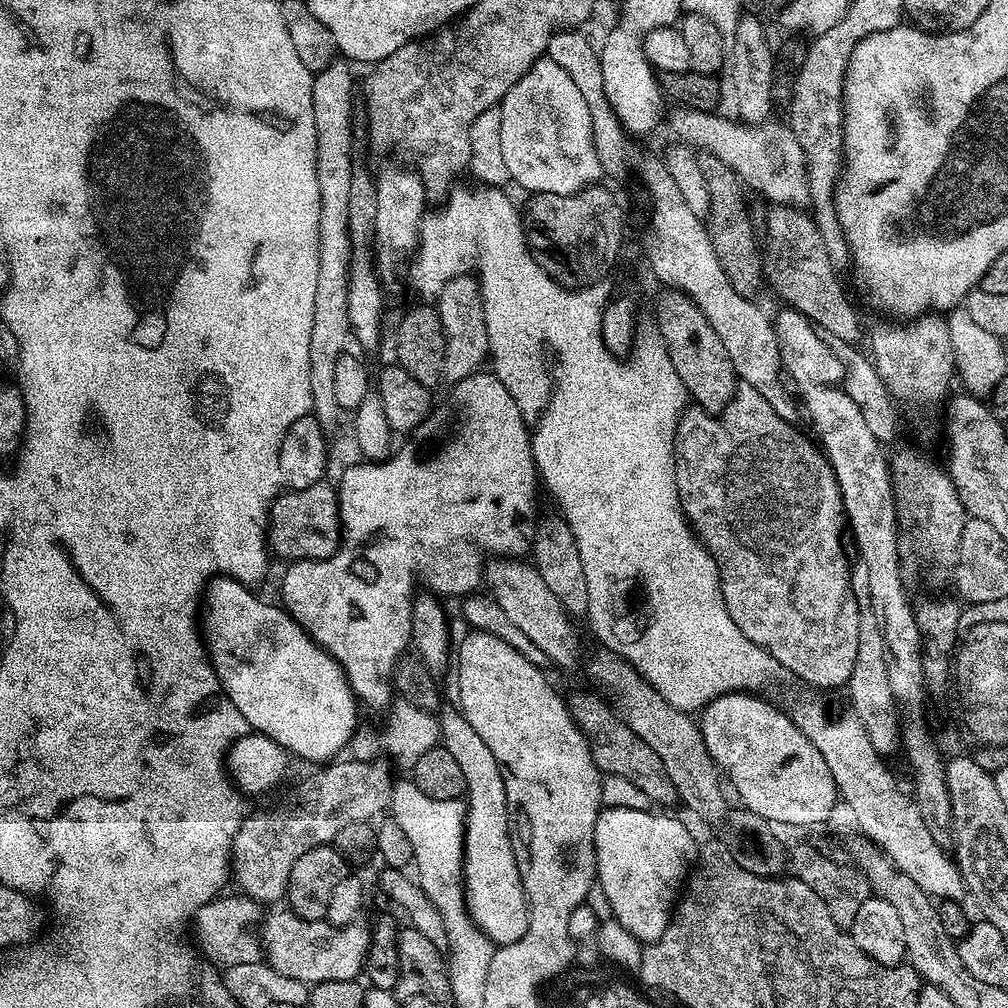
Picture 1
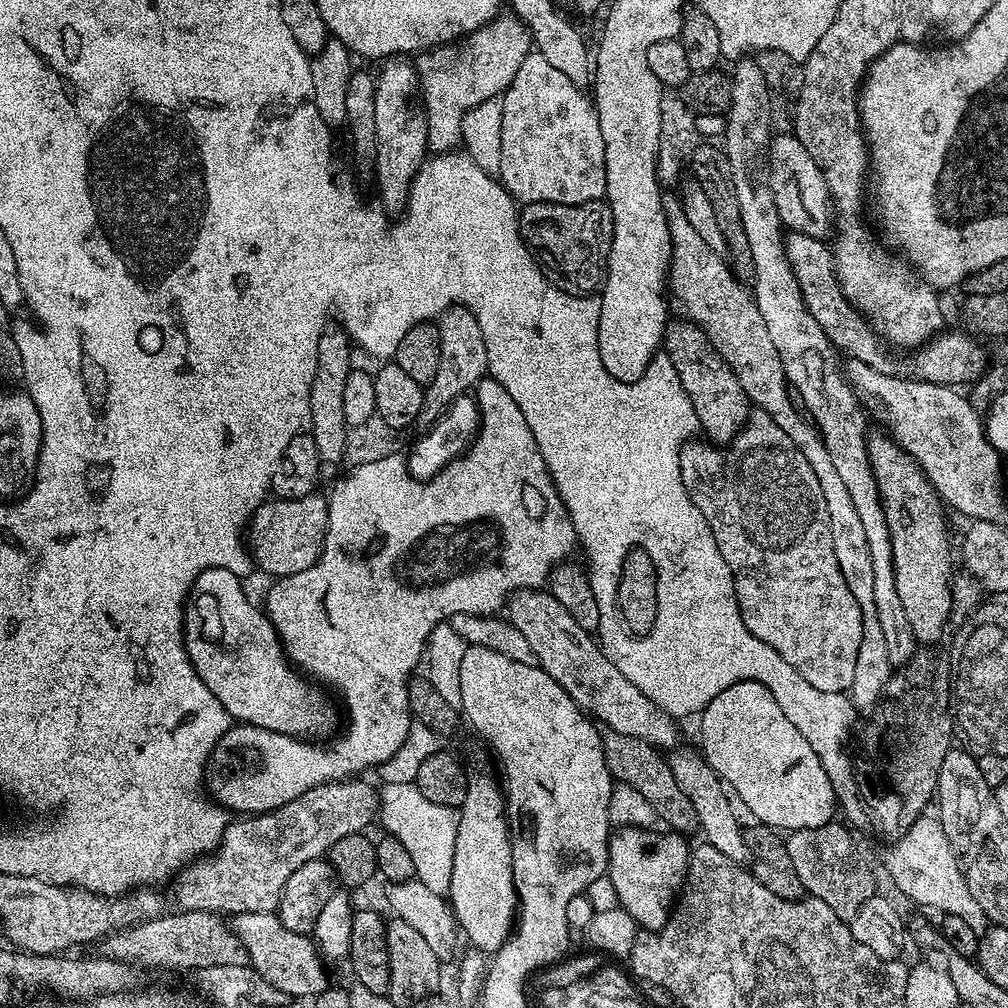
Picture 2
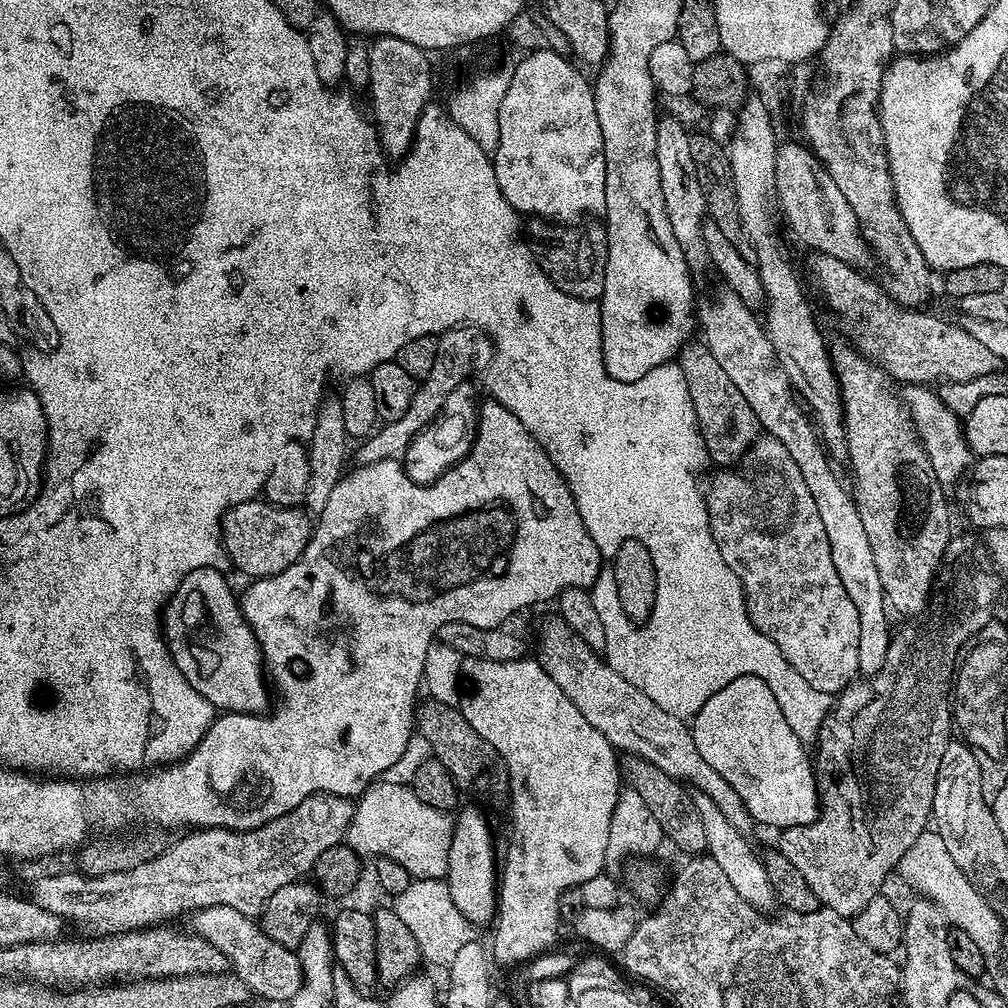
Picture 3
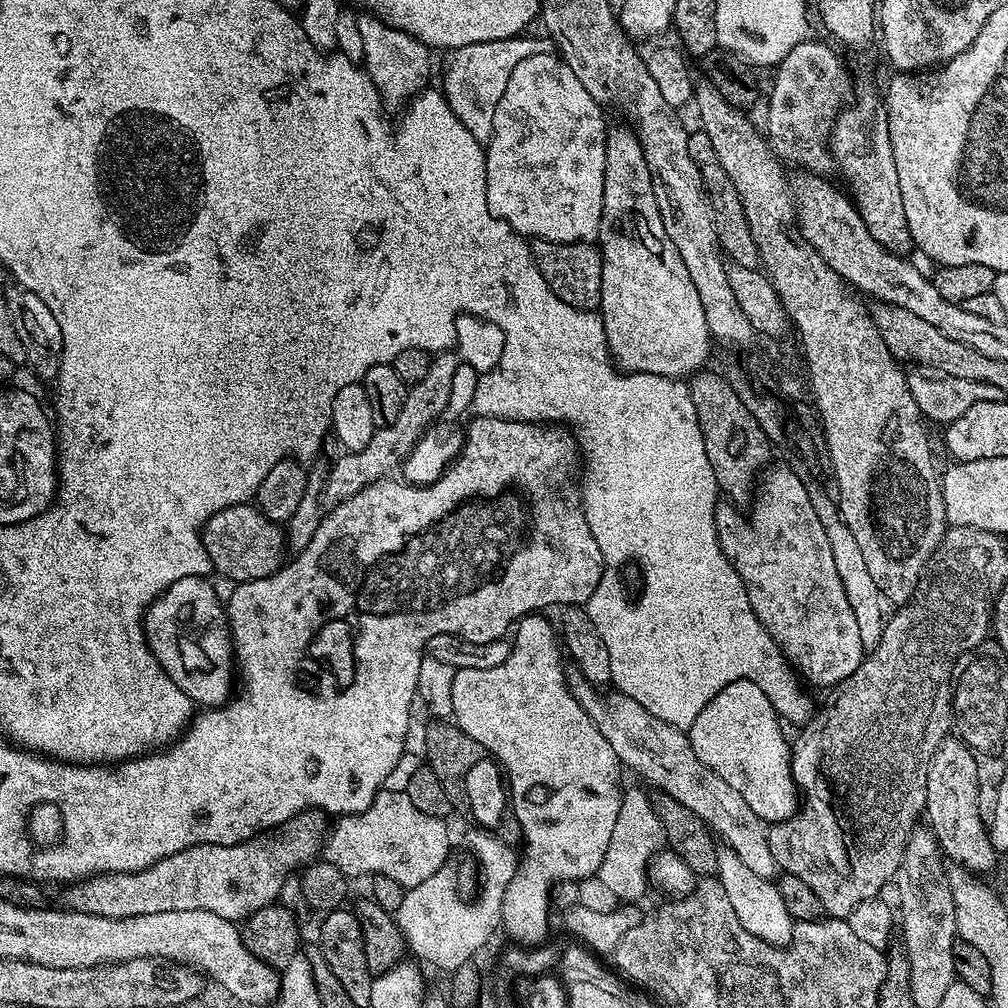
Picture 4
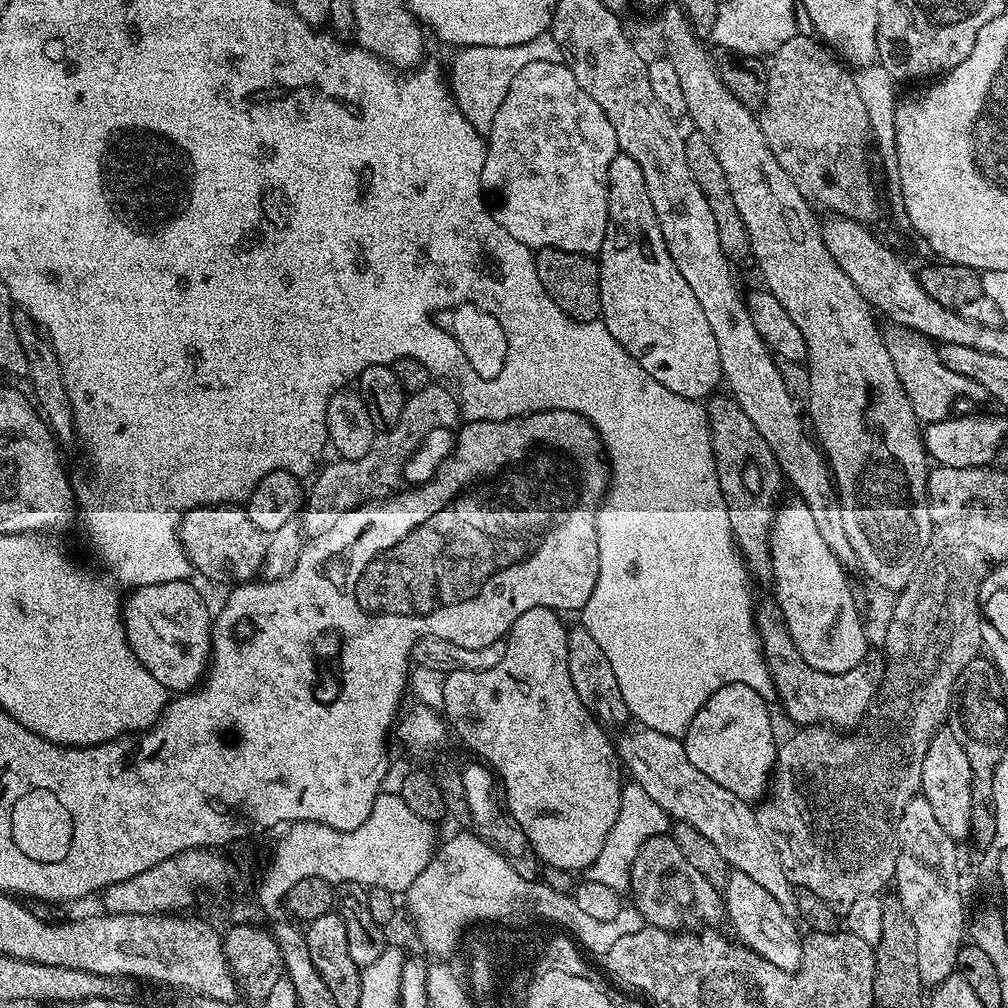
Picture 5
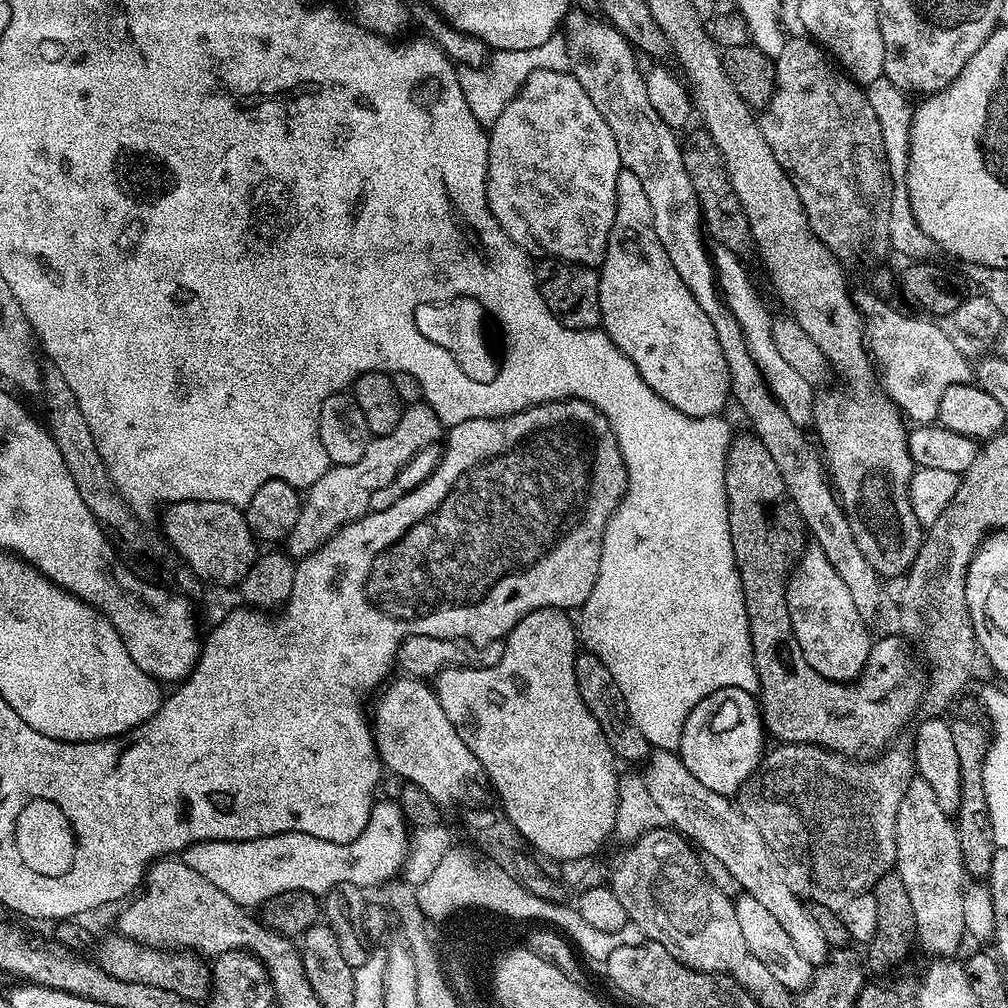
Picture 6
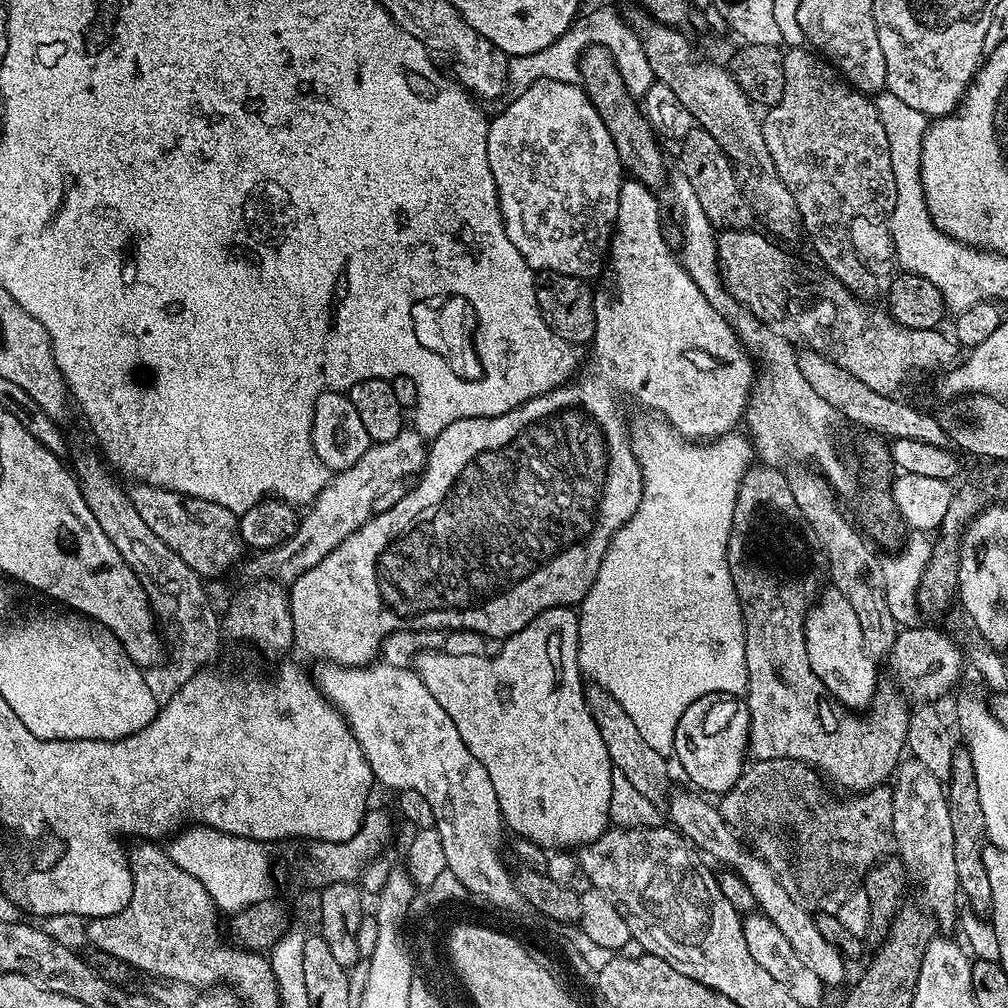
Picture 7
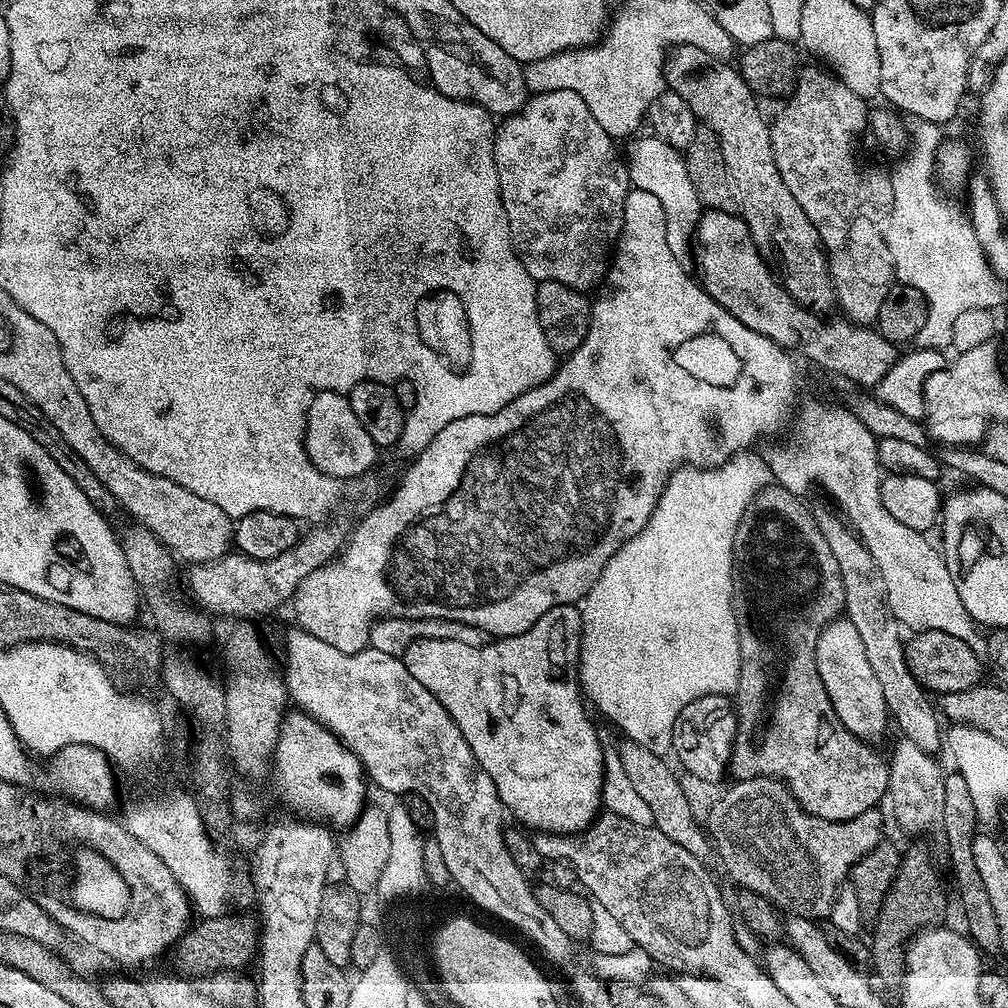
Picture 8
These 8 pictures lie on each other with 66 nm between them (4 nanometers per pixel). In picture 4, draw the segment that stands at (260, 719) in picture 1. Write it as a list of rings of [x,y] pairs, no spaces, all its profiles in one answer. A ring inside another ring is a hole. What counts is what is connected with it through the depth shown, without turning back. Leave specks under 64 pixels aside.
[[[204,576],[178,578],[178,582],[161,593],[144,612],[144,637],[162,670],[175,682],[178,690],[182,690],[182,694],[192,699],[193,705],[219,706],[228,703],[234,688],[234,645],[228,631],[225,605],[206,581]]]

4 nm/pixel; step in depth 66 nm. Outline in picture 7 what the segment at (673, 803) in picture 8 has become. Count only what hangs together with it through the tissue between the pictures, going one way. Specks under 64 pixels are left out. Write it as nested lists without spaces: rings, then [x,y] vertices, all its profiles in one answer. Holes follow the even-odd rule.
[[[595,686],[587,689],[588,709],[598,726],[598,734],[602,734],[602,742],[606,742],[606,750],[612,759],[613,769],[622,774],[641,791],[650,798],[650,802],[663,805],[669,799],[670,787],[668,788],[668,763],[669,761],[658,750],[653,750],[642,738],[638,731],[638,726],[630,722],[630,714],[610,698],[610,694],[605,688]]]

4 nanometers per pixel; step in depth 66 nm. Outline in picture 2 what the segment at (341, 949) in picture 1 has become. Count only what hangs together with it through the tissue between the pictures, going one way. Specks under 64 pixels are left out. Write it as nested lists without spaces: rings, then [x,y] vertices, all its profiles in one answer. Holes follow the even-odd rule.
[[[237,912],[231,917],[230,927],[242,942],[247,963],[279,992],[290,998],[314,998],[330,987],[325,961],[313,937],[288,930],[276,912]]]

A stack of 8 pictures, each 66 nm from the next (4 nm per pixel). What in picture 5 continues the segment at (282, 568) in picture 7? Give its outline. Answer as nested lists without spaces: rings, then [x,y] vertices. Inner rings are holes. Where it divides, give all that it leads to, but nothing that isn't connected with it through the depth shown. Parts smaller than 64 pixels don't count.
[[[430,382],[425,388],[411,393],[405,399],[402,418],[396,425],[381,431],[376,441],[362,454],[362,458],[353,460],[333,459],[333,464],[325,463],[315,473],[311,481],[312,489],[306,492],[306,507],[299,517],[300,526],[304,529],[305,537],[311,538],[330,530],[346,510],[356,508],[359,504],[371,501],[375,492],[388,488],[392,483],[401,479],[404,464],[416,452],[416,448],[424,438],[435,428],[452,426],[458,420],[458,404],[455,399],[439,383]],[[437,384],[437,385],[436,385]],[[452,400],[453,401],[452,401]],[[328,464],[328,465],[327,465]],[[325,467],[325,468],[324,468]],[[324,468],[324,469],[323,469]],[[316,480],[316,481],[315,481]]]

